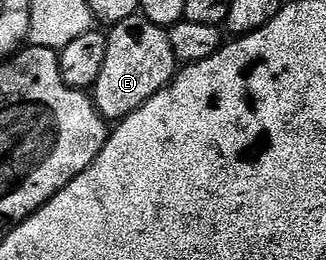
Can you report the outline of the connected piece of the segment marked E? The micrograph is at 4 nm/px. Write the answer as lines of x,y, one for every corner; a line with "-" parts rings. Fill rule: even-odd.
133,16
115,23
107,31
106,60
102,63
102,72
98,75
90,97
96,110
109,123
130,116
146,100
150,100
162,88
166,88
178,73
178,63
165,27
150,24
143,16

